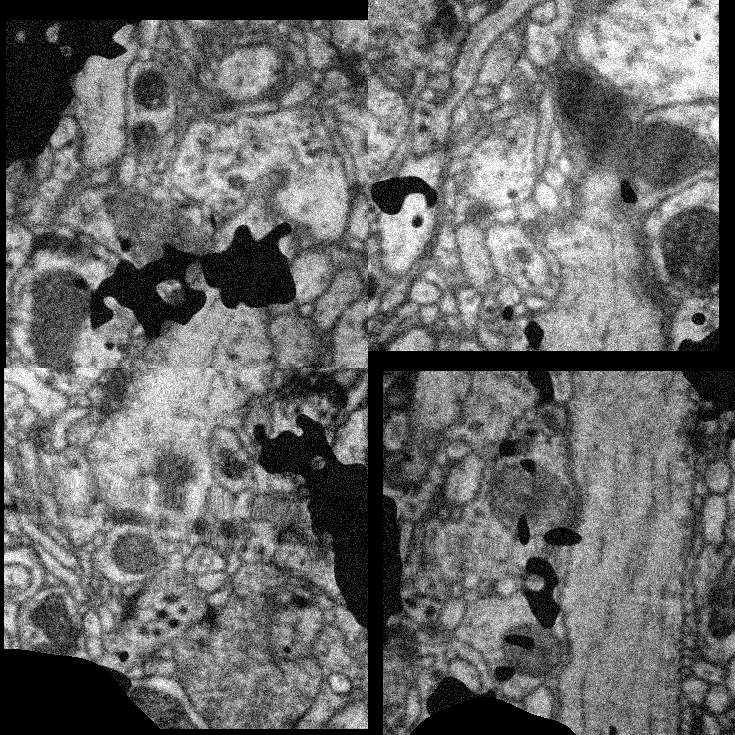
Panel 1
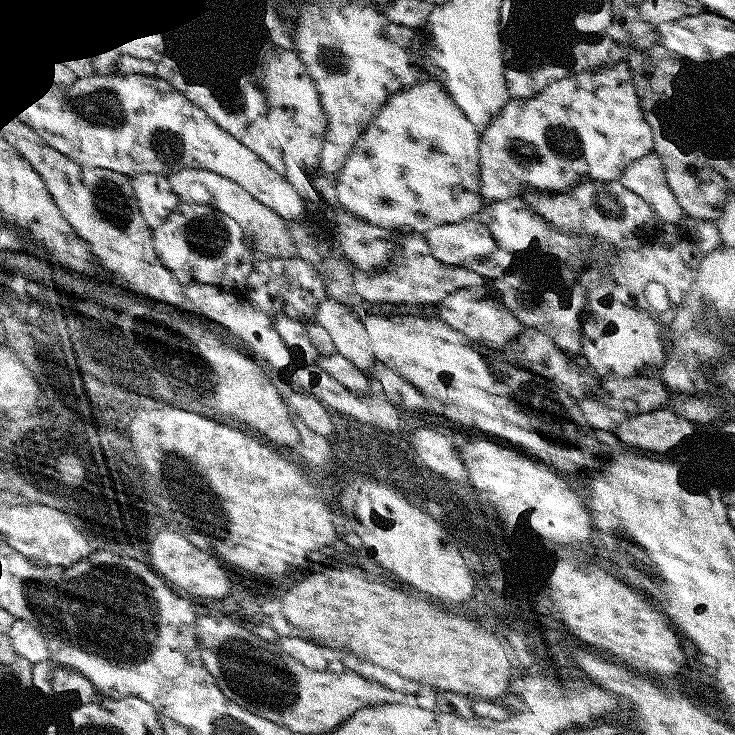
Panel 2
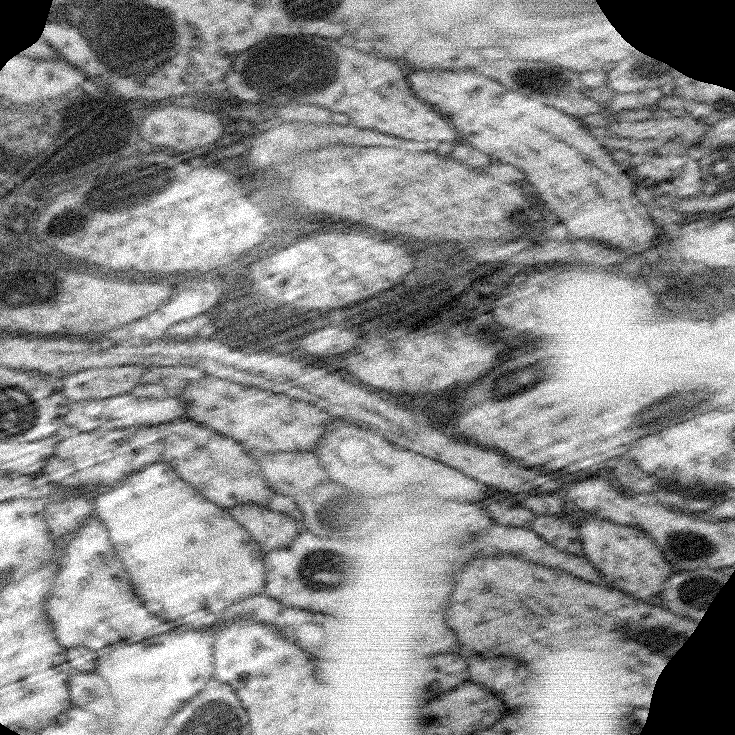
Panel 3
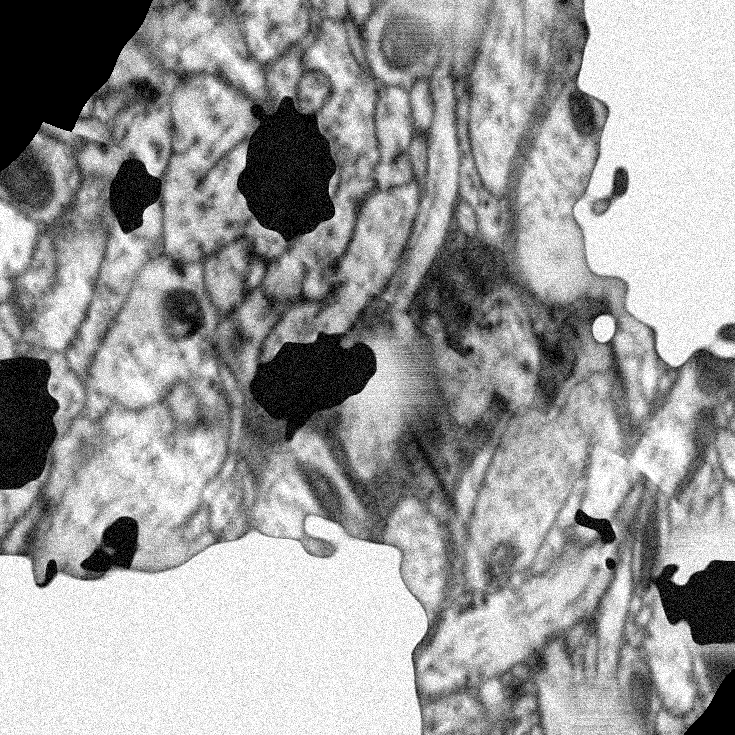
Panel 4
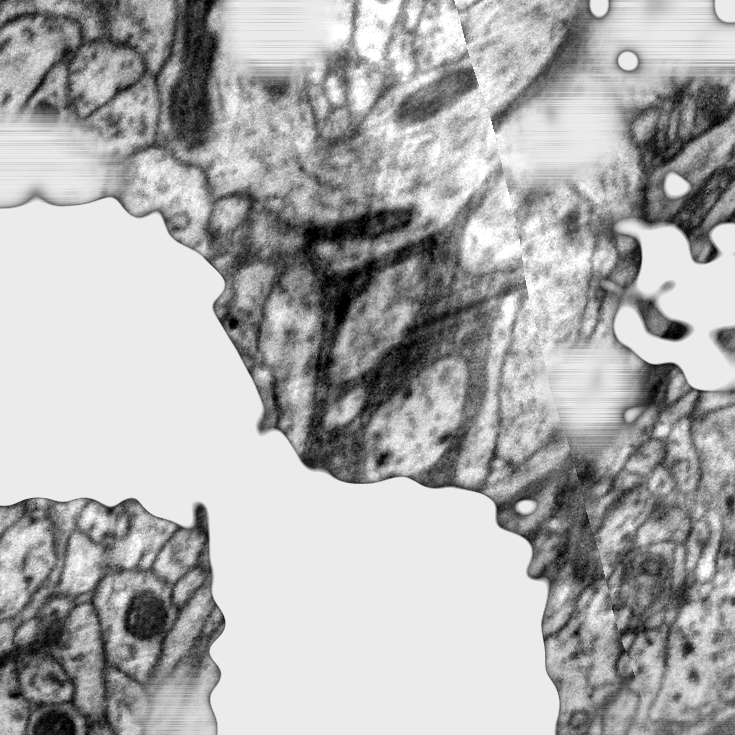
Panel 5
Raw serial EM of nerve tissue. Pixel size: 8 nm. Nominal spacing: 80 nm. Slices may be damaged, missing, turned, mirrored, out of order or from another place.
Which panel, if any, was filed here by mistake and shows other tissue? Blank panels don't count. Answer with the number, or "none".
1

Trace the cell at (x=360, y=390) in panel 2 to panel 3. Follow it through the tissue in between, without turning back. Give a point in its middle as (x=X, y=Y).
(x=176, y=378)

